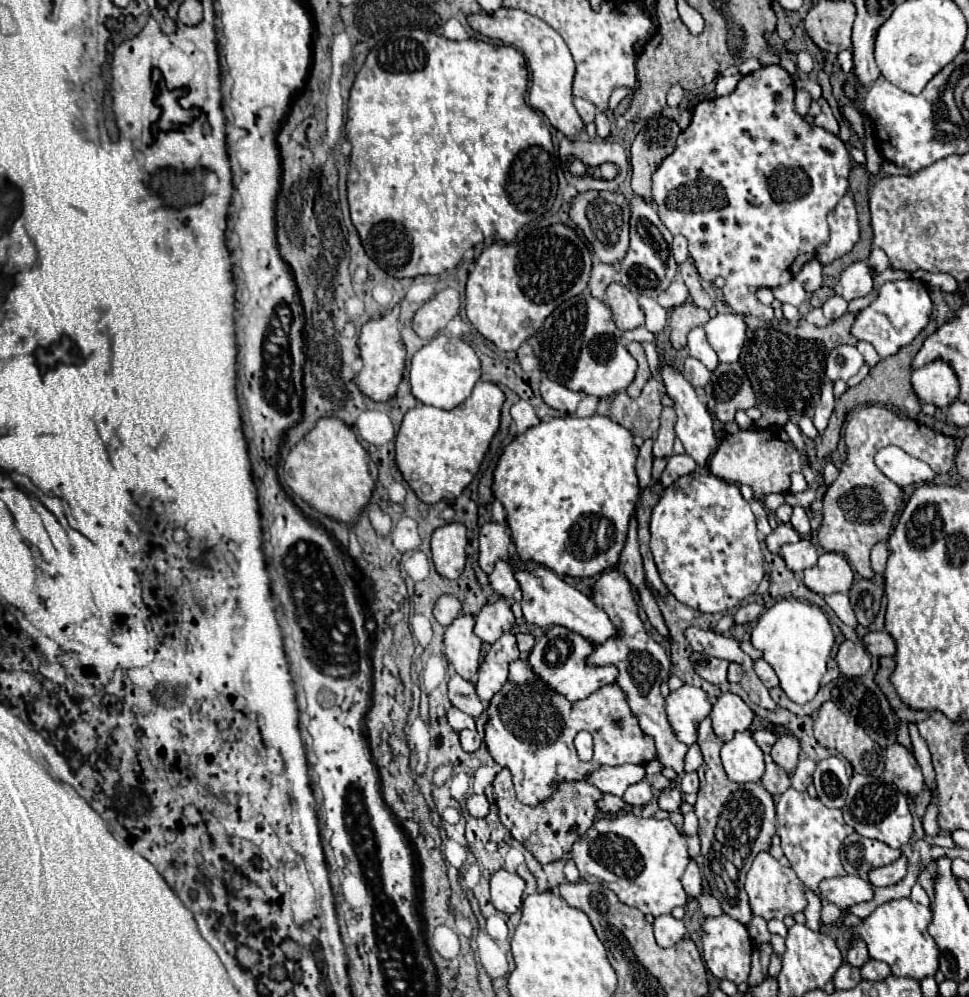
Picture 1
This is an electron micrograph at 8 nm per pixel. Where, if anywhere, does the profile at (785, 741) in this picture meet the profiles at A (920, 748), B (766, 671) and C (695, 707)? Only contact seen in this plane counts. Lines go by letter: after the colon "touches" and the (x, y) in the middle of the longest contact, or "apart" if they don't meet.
A: apart
B: apart
C: apart

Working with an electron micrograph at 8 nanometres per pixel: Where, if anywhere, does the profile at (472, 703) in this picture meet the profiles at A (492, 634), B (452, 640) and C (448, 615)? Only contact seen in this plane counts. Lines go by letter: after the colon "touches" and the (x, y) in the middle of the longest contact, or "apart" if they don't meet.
A: apart
B: touches (463, 677)
C: apart

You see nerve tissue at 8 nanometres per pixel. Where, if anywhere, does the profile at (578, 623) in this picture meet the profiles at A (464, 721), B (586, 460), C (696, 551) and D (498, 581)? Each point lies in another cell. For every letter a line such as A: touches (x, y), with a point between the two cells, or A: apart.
A: apart
B: touches (548, 568)
C: apart
D: touches (516, 580)

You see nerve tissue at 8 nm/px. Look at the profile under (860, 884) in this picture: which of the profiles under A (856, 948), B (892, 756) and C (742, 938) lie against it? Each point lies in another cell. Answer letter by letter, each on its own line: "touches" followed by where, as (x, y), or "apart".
A: apart
B: apart
C: apart

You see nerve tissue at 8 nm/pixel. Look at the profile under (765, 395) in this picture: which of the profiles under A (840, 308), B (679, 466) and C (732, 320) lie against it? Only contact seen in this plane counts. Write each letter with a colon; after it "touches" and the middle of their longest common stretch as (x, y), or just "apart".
A: touches (838, 317)
B: apart
C: touches (745, 337)

